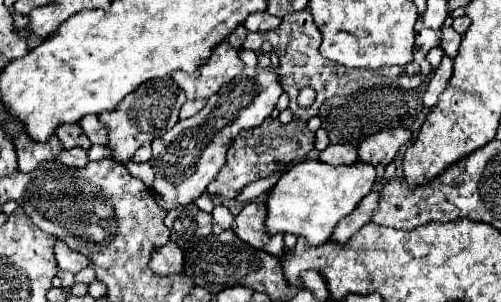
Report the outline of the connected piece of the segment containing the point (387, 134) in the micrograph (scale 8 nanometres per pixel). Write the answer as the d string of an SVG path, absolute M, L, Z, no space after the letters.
M392 128L380 130L358 144L358 160L368 164L390 164L398 154L400 146L410 140L410 130L406 128Z

